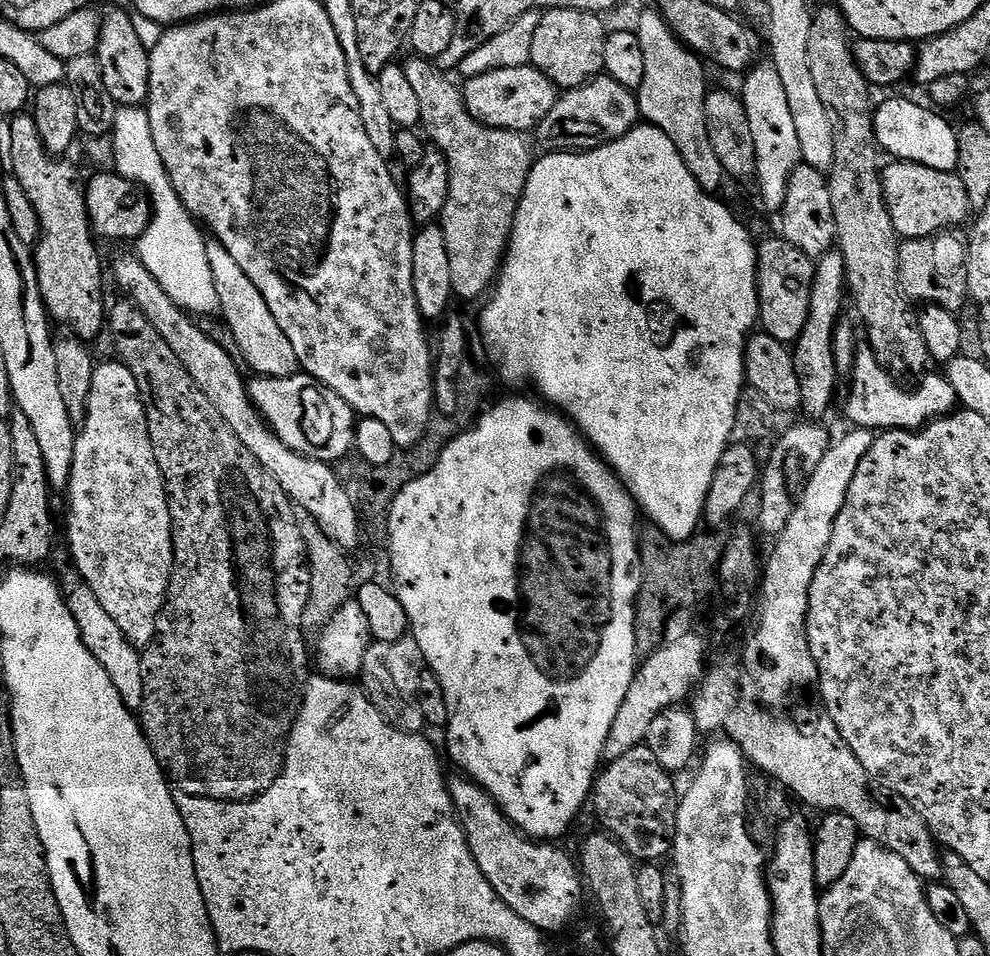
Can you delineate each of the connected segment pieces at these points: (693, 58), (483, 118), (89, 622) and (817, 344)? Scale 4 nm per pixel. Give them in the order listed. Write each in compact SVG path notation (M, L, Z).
M659 10L642 13L634 31L645 60L645 77L638 89L641 117L652 127L662 130L662 134L678 146L686 170L694 174L694 182L698 182L704 192L719 193L726 177L722 162L718 162L718 154L714 154L714 146L710 146L710 134L706 130L704 99L708 97L710 85L704 81L705 61L673 34Z
M531 66L478 74L463 81L462 91L470 114L478 123L521 134L528 134L531 128L532 131L539 129L546 114L554 110L558 99L556 85L550 82L550 78L546 78L546 74Z
M87 586L79 587L72 593L69 591L66 599L74 622L78 622L82 642L86 646L86 650L90 650L90 654L94 654L94 658L98 658L98 662L102 662L102 670L106 670L106 674L110 674L110 682L114 682L114 686L118 686L118 694L122 698L122 702L128 709L138 712L144 701L145 692L145 683L142 682L141 653L126 638L126 634L122 634L118 622L114 622L114 618L110 618L110 614L106 614L106 609L103 608L102 602L98 602L94 590L90 590Z
M833 250L819 257L815 261L816 273L812 275L812 289L810 290L810 308L806 324L794 345L796 357L796 374L800 387L800 408L808 418L824 418L832 399L836 396L836 359L832 337L836 335L840 316L840 306L843 304L844 292L846 296L846 262L839 250Z

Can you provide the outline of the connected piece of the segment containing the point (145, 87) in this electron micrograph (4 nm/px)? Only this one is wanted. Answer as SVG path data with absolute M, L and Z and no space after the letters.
M112 8L103 13L100 22L100 37L95 50L95 58L100 63L102 82L106 82L106 91L120 108L138 108L147 105L150 90L150 51L142 46L138 34L134 31L133 13Z

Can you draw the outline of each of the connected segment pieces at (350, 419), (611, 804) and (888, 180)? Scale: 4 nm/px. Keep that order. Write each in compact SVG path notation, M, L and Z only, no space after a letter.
M307 374L286 378L256 376L253 381L248 384L249 398L256 403L268 427L286 442L286 446L290 446L290 450L325 462L337 462L348 451L353 451L358 416L342 397L334 394L332 388Z
M647 743L639 744L637 748L631 748L626 750L626 754L622 754L622 758L611 761L607 765L608 769L600 776L600 781L593 783L593 792L590 797L592 807L594 806L594 812L599 822L605 827L603 828L607 833L613 837L623 846L624 849L632 856L632 858L638 862L658 862L660 858L668 856L672 850L672 844L676 839L676 826L677 826L677 806L679 804L678 788L672 785L673 777L661 766L658 762L658 758L654 758L654 750L650 750Z
M898 160L889 165L889 168L887 165L882 172L884 201L888 204L888 213L894 222L897 237L904 240L921 240L927 236L935 236L945 230L952 230L944 228L952 228L955 224L962 223L970 215L966 186L962 186L962 178L956 172L930 170L930 166L918 166L914 162L905 160Z

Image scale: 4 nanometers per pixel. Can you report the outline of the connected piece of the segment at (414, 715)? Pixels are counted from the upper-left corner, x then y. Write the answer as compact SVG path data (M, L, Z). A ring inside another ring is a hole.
M407 636L398 642L372 642L365 652L358 680L378 710L388 717L395 728L421 733L426 725L418 706L417 692L425 670L422 648L416 639Z

